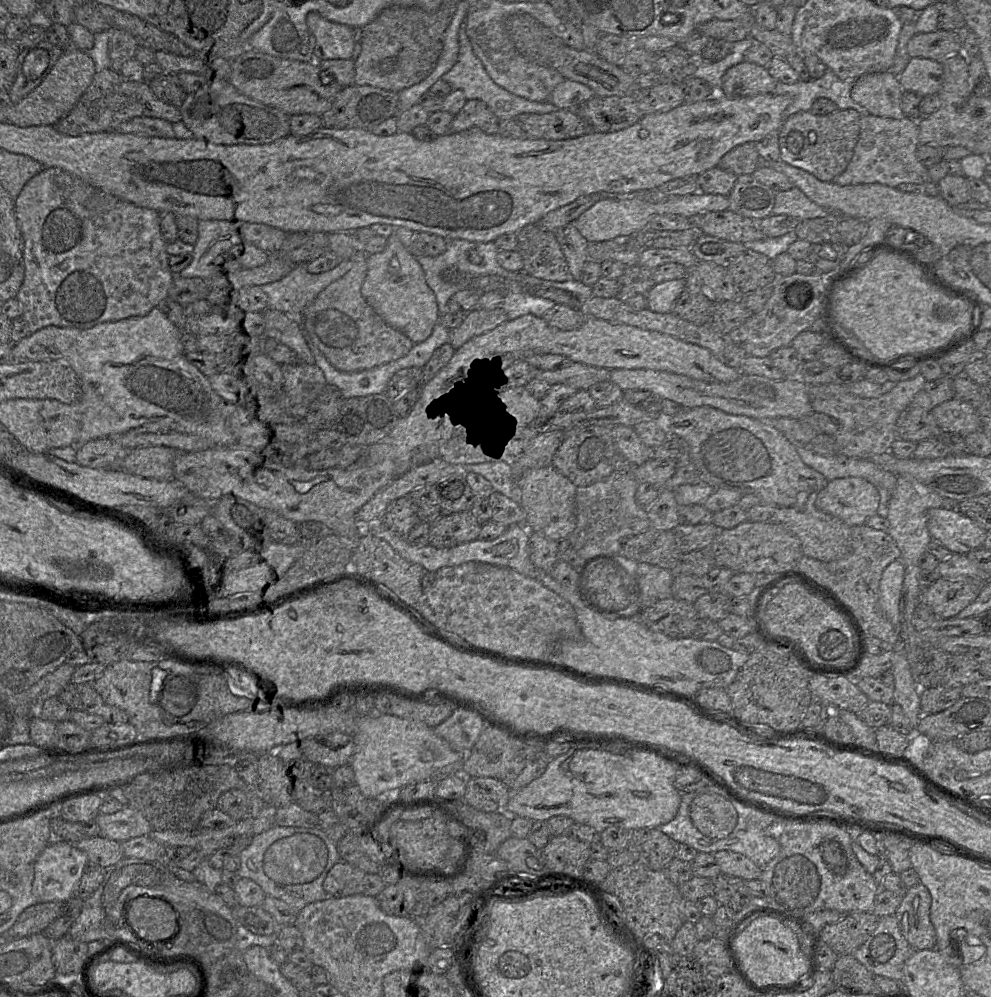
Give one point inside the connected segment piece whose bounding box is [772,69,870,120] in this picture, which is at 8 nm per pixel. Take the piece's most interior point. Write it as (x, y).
(803, 93)

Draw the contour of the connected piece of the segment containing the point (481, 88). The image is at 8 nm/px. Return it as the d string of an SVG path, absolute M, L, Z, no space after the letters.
M462 22L458 32L459 54L455 65L440 79L448 82L454 90L462 90L467 100L478 99L487 104L490 110L500 120L510 120L523 113L544 114L559 110L550 102L535 102L517 96L497 85L486 72L482 62L473 52L470 40L466 34L466 23Z

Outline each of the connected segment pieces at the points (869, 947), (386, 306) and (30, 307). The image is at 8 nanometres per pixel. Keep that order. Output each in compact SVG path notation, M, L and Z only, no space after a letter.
M889 915L880 918L874 932L853 952L852 955L874 976L902 981L904 964L914 951L917 950L914 950L904 938L896 916Z
M393 232L385 249L367 255L367 274L361 294L383 321L405 334L414 344L427 339L439 320L439 310L433 291L426 283L421 265Z
M55 167L44 168L32 177L15 199L15 215L23 238L23 258L25 277L16 298L22 305L21 318L25 321L29 334L48 327L88 329L104 322L116 322L130 317L145 316L158 304L168 298L168 291L173 283L174 274L168 264L167 243L160 233L159 213L152 209L142 208L132 203L105 193L78 177Z

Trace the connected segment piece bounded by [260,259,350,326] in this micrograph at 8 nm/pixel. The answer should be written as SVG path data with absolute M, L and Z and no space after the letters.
M349 259L318 274L311 274L305 264L298 264L282 279L260 287L268 297L268 308L283 312L302 326L304 309L330 283L346 274L349 268Z

